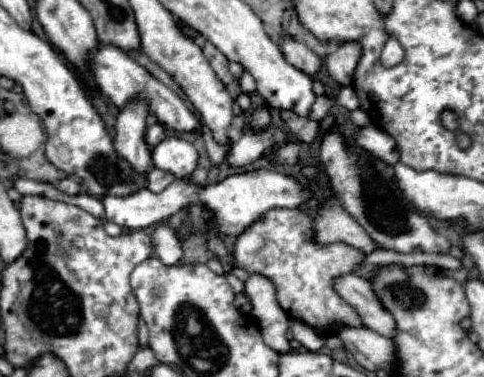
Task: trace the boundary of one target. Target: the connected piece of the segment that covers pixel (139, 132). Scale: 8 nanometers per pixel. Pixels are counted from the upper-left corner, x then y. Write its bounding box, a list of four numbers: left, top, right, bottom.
[114,101,152,173]

